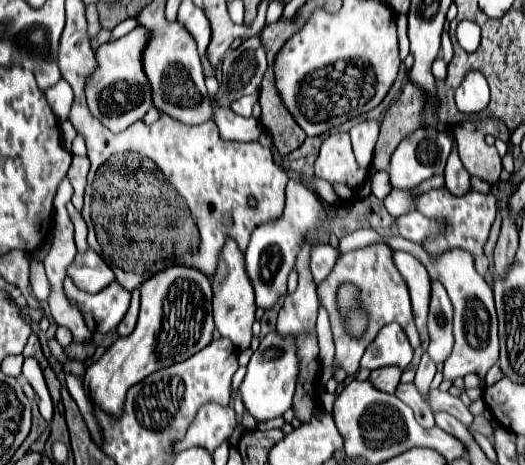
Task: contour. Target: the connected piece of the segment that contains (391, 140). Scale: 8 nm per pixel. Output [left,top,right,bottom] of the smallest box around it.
[372,83,424,171]

